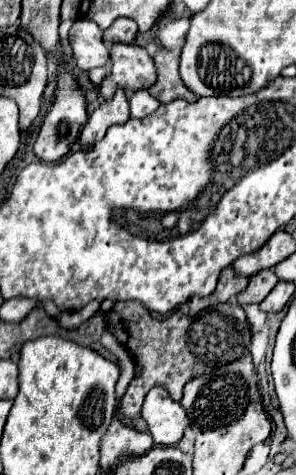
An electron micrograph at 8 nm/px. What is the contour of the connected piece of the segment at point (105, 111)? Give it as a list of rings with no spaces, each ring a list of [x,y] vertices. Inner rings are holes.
[[[117,90],[113,100],[101,104],[91,116],[89,122],[85,124],[83,132],[81,132],[81,146],[87,148],[91,144],[95,144],[97,140],[101,140],[101,136],[105,136],[109,126],[115,124],[125,124],[129,120],[129,102],[123,90]]]

